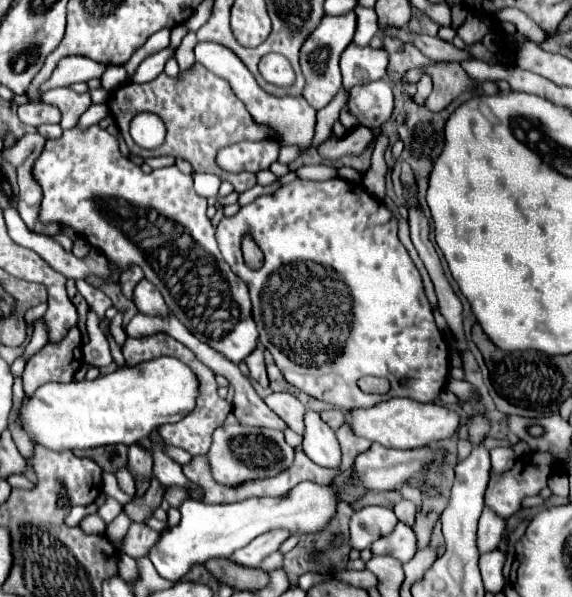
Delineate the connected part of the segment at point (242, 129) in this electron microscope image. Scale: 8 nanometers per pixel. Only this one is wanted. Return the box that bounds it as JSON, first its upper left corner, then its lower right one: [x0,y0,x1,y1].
[109,64,269,192]

